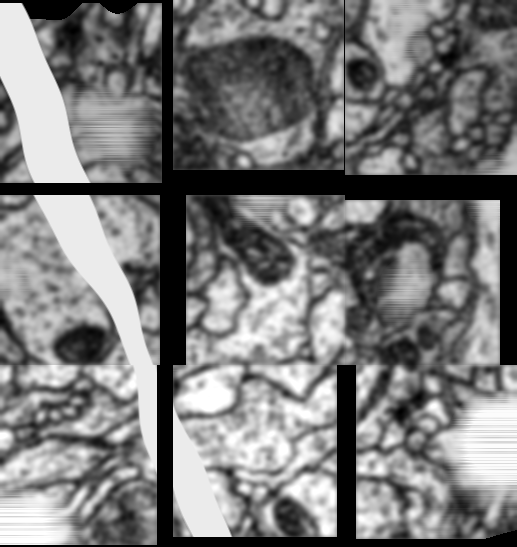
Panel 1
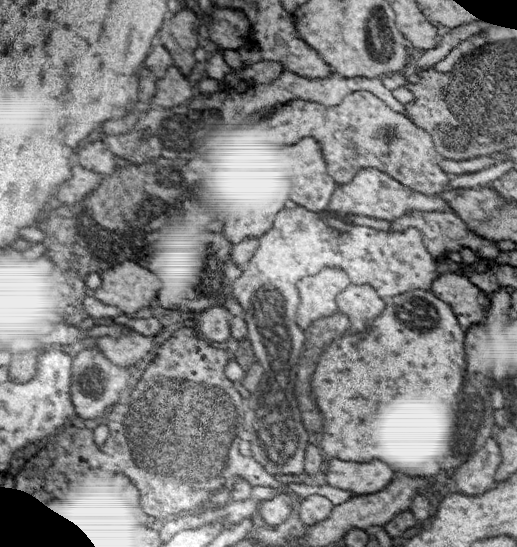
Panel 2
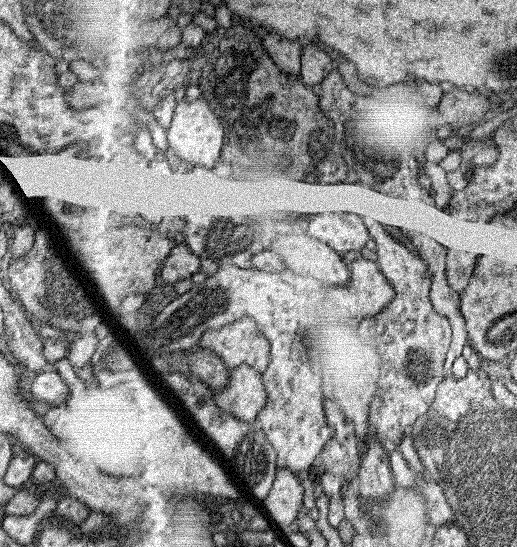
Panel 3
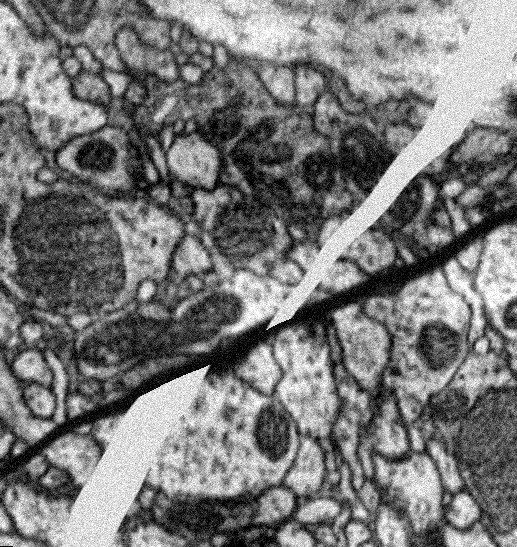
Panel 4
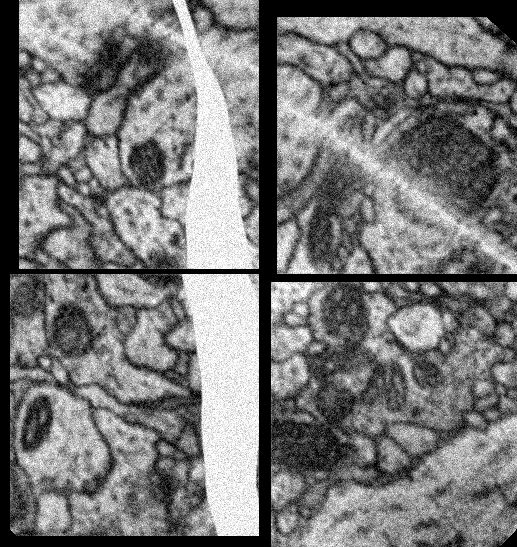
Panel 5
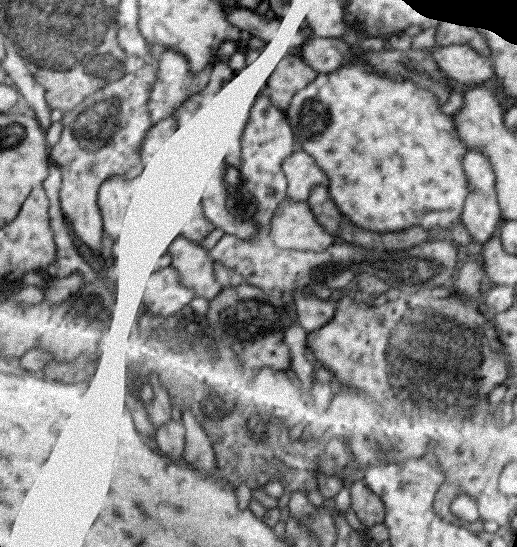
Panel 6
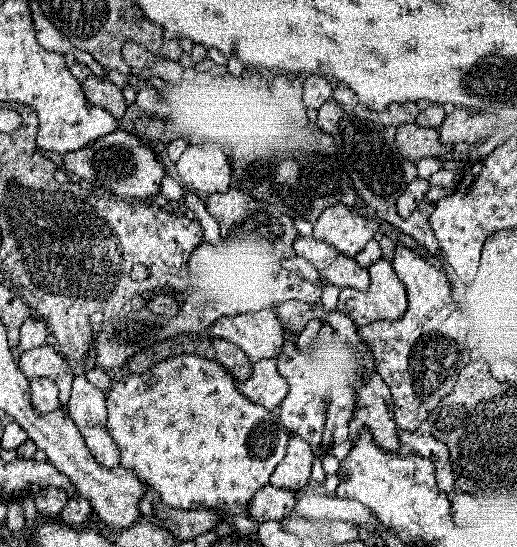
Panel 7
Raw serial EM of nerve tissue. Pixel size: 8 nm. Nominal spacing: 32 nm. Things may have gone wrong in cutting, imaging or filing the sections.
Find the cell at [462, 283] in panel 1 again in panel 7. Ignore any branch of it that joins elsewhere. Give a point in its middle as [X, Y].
[317, 91]

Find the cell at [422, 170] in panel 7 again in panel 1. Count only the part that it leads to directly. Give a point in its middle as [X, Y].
[435, 408]

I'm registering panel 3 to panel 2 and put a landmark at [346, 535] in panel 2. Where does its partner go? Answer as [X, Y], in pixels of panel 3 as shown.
[47, 461]

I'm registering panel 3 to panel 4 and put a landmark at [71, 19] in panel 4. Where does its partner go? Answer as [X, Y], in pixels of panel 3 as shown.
[67, 37]

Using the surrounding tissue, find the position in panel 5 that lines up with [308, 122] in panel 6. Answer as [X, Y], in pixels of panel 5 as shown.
[148, 167]

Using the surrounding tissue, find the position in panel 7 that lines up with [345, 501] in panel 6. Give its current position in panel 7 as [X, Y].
[125, 88]

